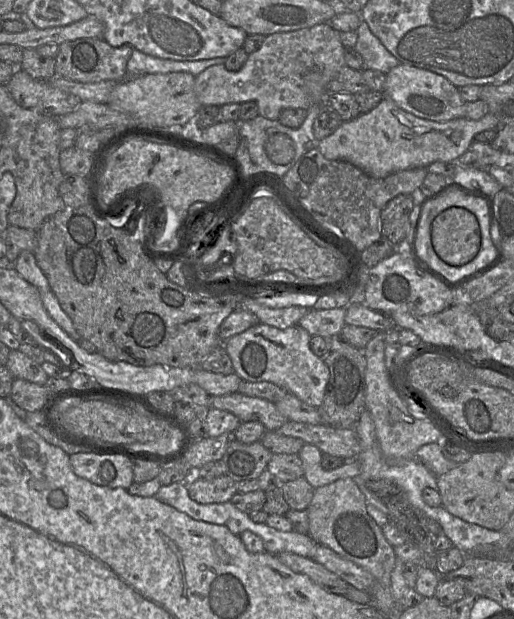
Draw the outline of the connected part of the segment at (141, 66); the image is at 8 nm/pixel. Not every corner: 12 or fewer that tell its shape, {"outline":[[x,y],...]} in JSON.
{"outline":[[133,48],[128,77],[172,72],[197,76],[218,57],[198,61],[156,58]]}

